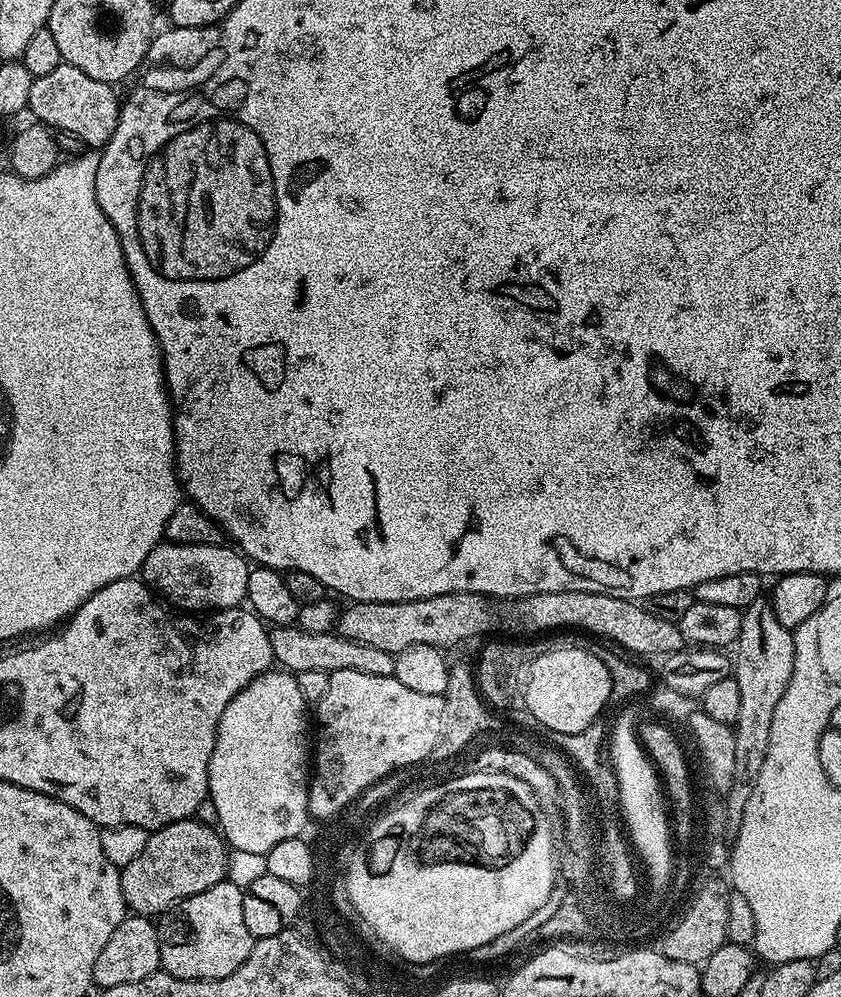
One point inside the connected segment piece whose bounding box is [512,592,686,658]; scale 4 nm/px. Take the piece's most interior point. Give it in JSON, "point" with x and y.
{"point":[625,622]}

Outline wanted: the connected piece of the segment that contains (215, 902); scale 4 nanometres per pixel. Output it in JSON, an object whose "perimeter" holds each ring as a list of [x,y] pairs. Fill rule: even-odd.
{"perimeter":[[[227,878],[219,880],[210,890],[194,894],[178,902],[159,917],[156,933],[160,943],[160,967],[179,980],[217,980],[226,978],[250,958],[254,937],[246,930],[246,918],[242,918],[242,898],[245,889],[234,886]]]}

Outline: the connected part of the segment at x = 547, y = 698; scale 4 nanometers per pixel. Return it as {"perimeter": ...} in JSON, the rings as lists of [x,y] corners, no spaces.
{"perimeter":[[[552,648],[549,652],[541,651],[532,663],[532,672],[529,676],[529,705],[536,711],[536,715],[543,718],[545,724],[565,728],[568,732],[583,730],[584,724],[592,721],[594,709],[607,709],[609,701],[613,699],[610,674],[592,650],[587,652],[584,648]]]}

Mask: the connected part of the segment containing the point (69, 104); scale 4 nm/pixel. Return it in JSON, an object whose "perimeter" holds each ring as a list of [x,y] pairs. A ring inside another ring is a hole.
{"perimeter":[[[62,62],[58,70],[50,70],[50,74],[33,79],[27,111],[33,112],[39,123],[57,133],[69,132],[82,143],[100,150],[114,134],[114,126],[118,126],[121,101],[116,100],[116,91],[113,85],[98,82],[90,78],[90,74],[82,74],[82,70]]]}

